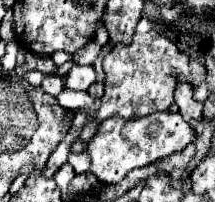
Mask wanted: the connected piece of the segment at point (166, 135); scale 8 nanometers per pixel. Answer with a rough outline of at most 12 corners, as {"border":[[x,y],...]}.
{"border":[[164,110],[116,114],[90,140],[90,172],[116,184],[180,152],[194,128]]}

